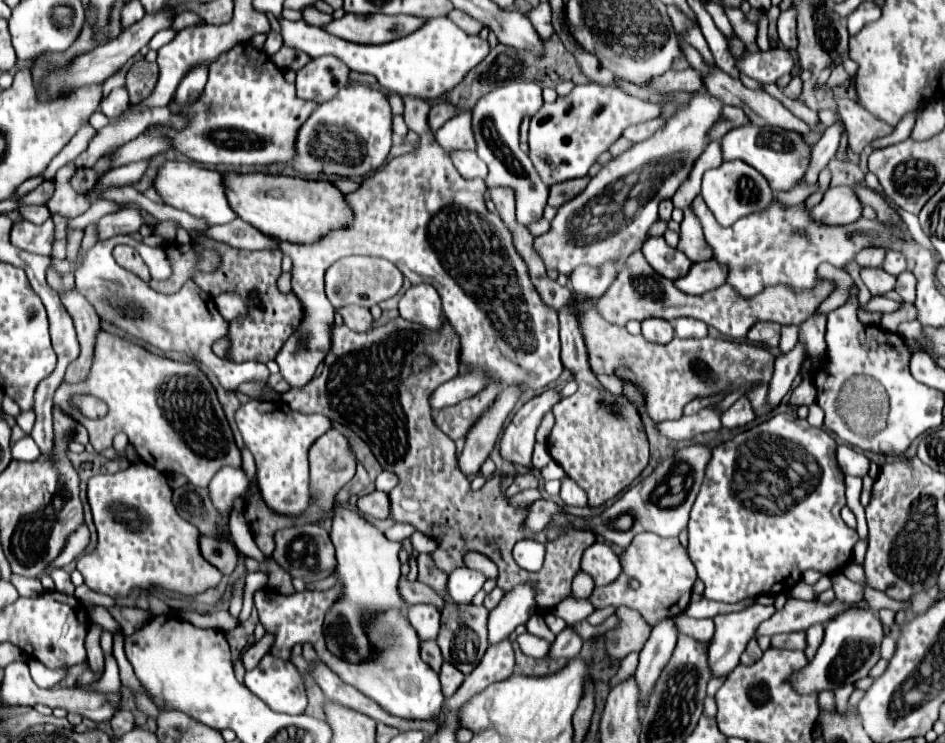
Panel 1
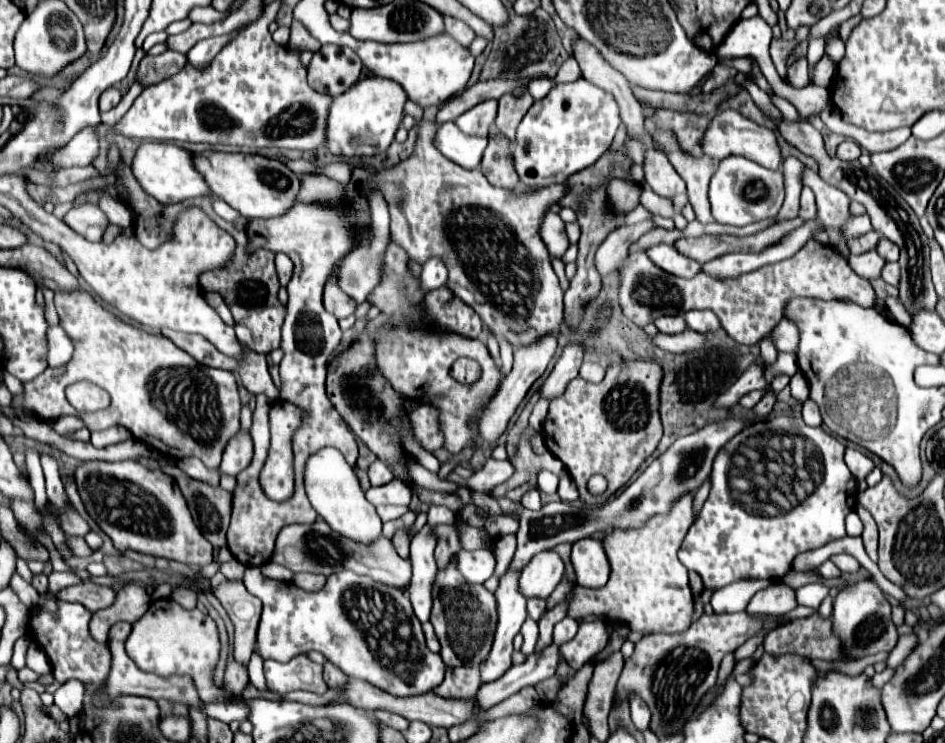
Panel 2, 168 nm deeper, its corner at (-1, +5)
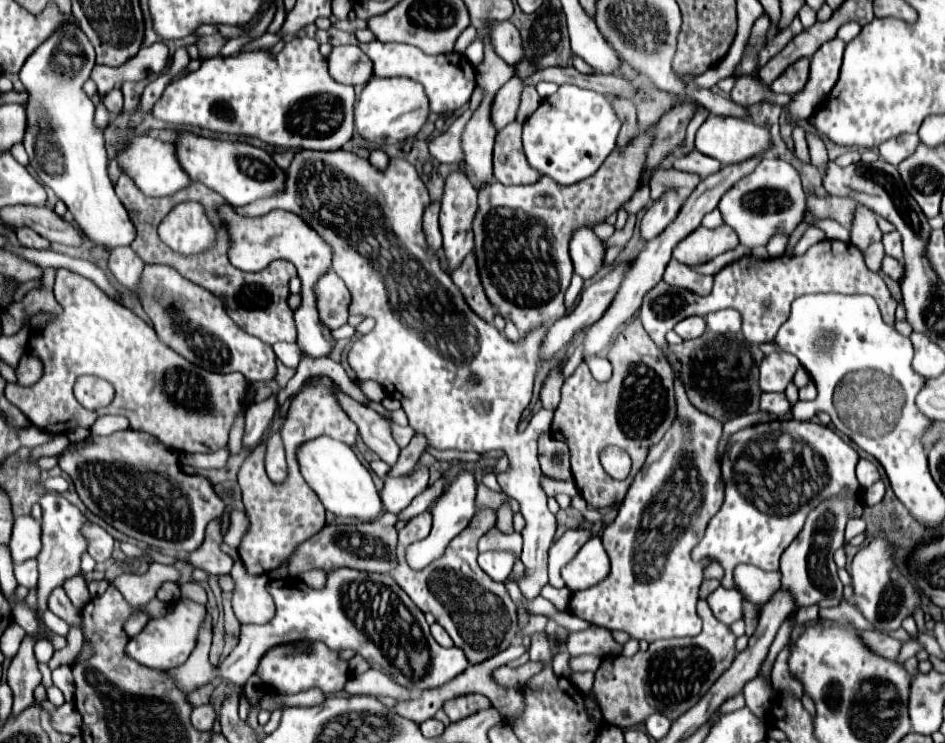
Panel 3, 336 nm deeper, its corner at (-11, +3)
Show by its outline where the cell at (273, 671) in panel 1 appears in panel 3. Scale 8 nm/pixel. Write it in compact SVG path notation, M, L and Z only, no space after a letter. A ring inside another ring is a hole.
M292 643L288 647L276 647L276 651L268 651L268 655L264 655L264 661L260 661L258 667L258 675L264 679L264 687L286 693L300 693L318 687L324 695L334 695L344 689L348 673L348 663L338 661L338 653L328 651L324 643Z

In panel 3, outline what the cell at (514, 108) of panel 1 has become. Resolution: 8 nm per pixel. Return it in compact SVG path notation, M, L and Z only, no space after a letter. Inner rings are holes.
M578 227L570 239L570 259L574 263L574 271L582 275L582 279L590 279L602 269L602 257L604 247L600 239L588 227Z

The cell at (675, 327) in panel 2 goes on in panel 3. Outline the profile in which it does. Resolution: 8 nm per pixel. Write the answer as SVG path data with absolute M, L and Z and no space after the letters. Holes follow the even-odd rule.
M688 317L688 319L682 319L674 331L682 337L682 339L696 339L700 337L704 331L706 331L706 323L702 317Z

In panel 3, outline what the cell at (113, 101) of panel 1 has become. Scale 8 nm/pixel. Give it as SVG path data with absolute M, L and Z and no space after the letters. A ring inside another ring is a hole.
M112 89L106 97L104 97L104 105L110 113L120 113L122 111L122 91L120 89Z

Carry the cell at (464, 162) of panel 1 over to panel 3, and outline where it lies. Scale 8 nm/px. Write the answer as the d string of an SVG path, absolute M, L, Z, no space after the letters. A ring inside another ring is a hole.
M464 111L460 117L456 117L450 127L434 137L430 141L430 155L438 159L440 163L450 163L450 165L460 165L464 163L464 149L462 149L462 131L464 125L470 119L470 111Z

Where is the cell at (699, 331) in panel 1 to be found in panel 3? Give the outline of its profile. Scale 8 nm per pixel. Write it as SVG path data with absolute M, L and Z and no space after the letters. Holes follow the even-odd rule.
M722 309L722 311L708 313L704 321L708 329L716 333L738 333L742 327L742 319L736 309Z

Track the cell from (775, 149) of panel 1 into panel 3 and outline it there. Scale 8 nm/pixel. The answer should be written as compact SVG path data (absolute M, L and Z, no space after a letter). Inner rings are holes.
M710 115L702 127L696 133L696 149L708 157L718 159L722 165L732 165L732 163L742 163L752 157L768 155L772 151L772 137L770 133L756 125L750 119L740 119L740 117L714 117Z

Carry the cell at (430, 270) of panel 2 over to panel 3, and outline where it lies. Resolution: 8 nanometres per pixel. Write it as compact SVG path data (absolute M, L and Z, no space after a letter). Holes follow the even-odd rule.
M460 171L450 173L444 185L442 211L440 211L440 231L444 237L444 255L448 261L448 267L446 267L448 273L454 273L464 261L464 257L468 255L468 251L472 251L472 215L474 213L476 213L476 189Z

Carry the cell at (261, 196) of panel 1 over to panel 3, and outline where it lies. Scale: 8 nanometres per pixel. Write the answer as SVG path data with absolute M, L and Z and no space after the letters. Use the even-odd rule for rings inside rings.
M182 133L176 149L180 151L180 161L184 163L188 175L192 175L192 181L210 187L232 207L244 207L258 199L280 195L286 189L286 171L280 169L264 149L240 141L204 139L192 133Z

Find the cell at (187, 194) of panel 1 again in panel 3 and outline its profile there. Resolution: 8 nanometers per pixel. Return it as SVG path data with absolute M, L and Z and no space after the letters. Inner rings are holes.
M150 135L132 137L126 145L126 149L122 149L118 153L118 163L120 163L122 171L126 171L132 177L132 181L138 185L138 189L148 197L168 197L168 195L174 195L192 185L192 179L182 169L178 157L176 157L176 147L172 143L152 139Z

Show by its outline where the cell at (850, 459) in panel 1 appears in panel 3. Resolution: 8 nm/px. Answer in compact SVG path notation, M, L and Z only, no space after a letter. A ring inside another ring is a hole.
M860 459L856 465L856 475L860 479L860 485L866 489L872 483L876 483L880 479L880 471L876 467L876 463L872 463L870 459Z

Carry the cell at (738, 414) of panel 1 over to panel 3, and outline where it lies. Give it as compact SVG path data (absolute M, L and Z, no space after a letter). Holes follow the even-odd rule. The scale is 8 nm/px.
M762 393L760 395L760 411L772 413L776 417L784 415L790 409L784 393Z

